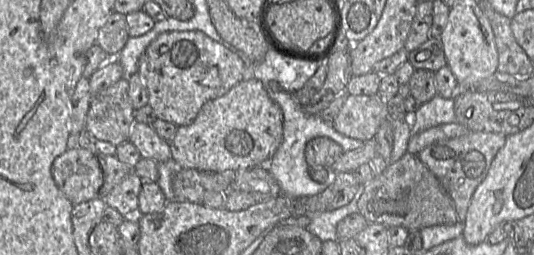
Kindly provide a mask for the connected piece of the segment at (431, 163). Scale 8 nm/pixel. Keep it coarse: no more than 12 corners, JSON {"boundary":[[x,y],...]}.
{"boundary":[[470,130],[417,154],[465,221],[473,193],[504,146]]}

